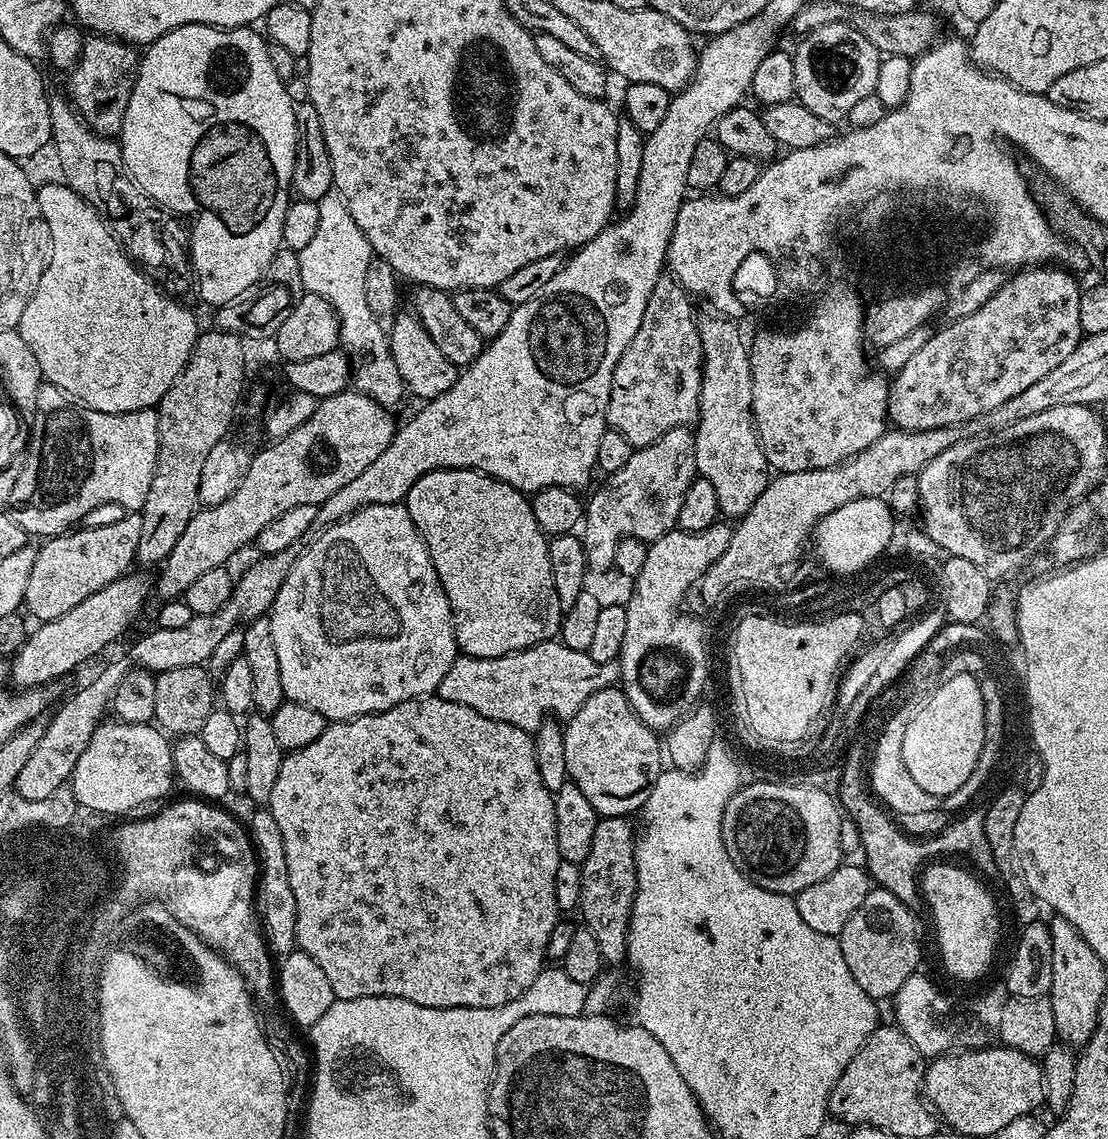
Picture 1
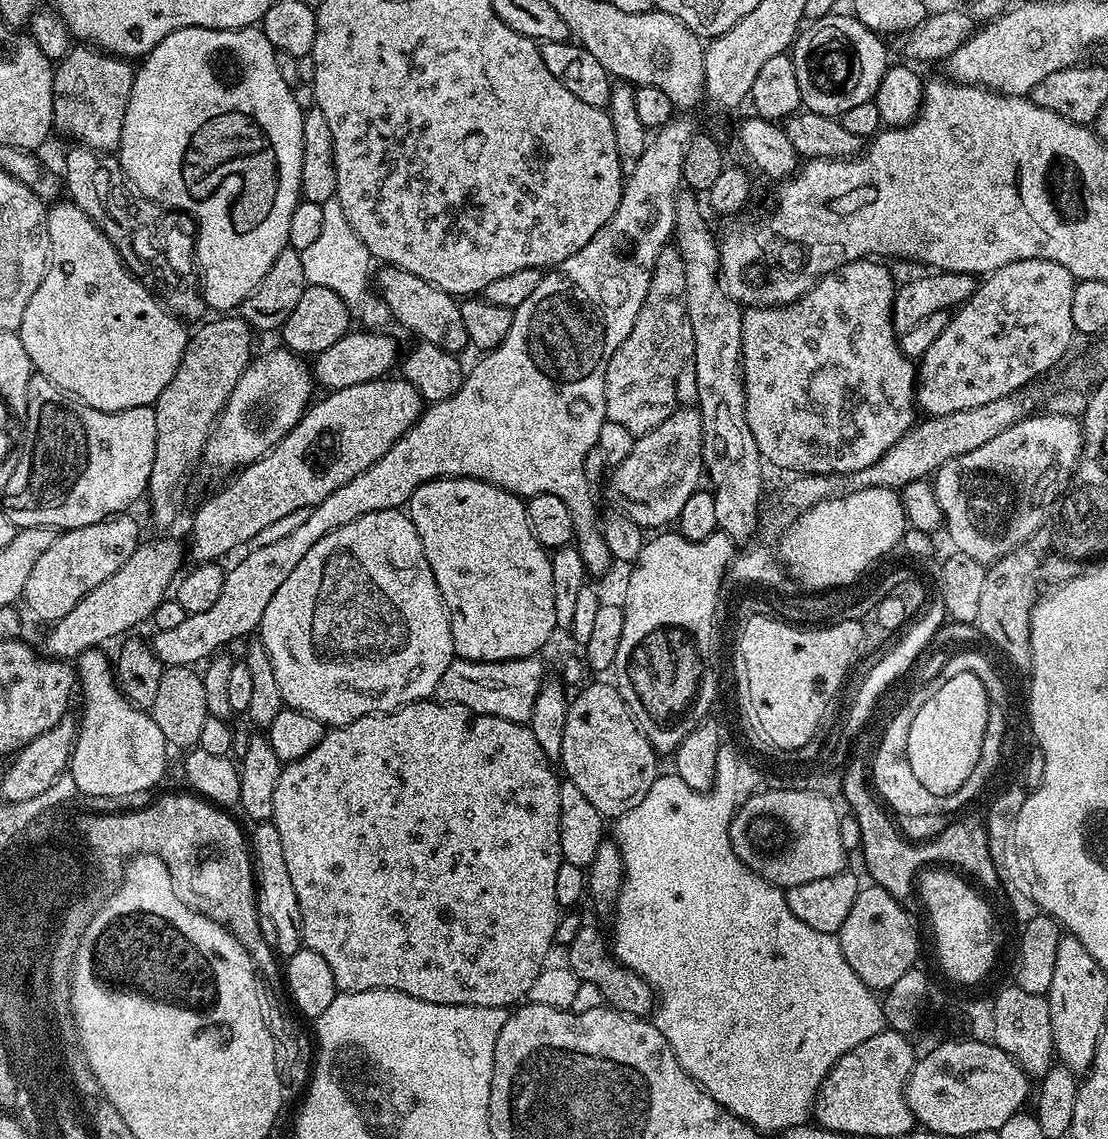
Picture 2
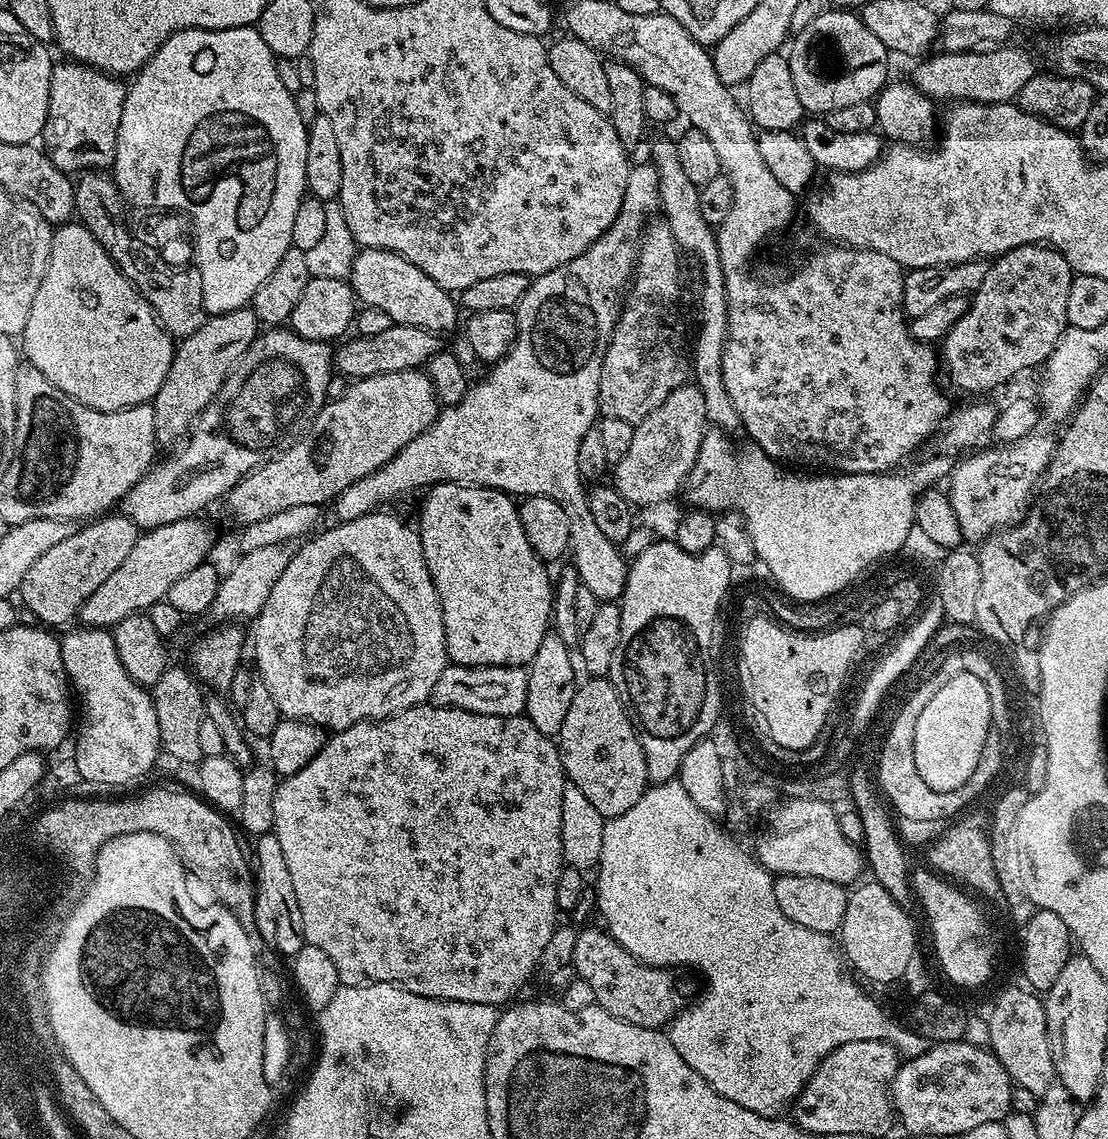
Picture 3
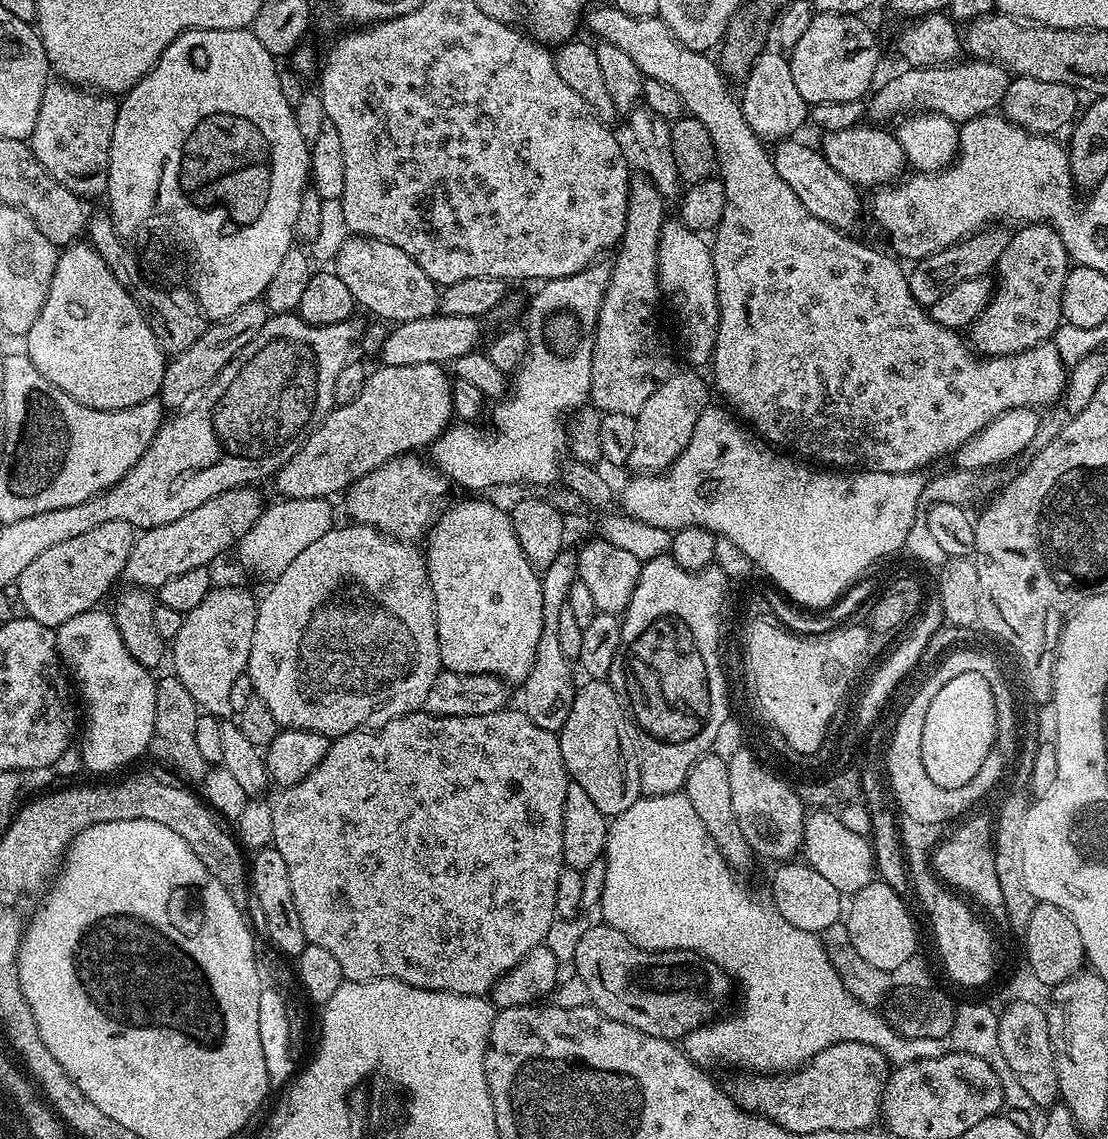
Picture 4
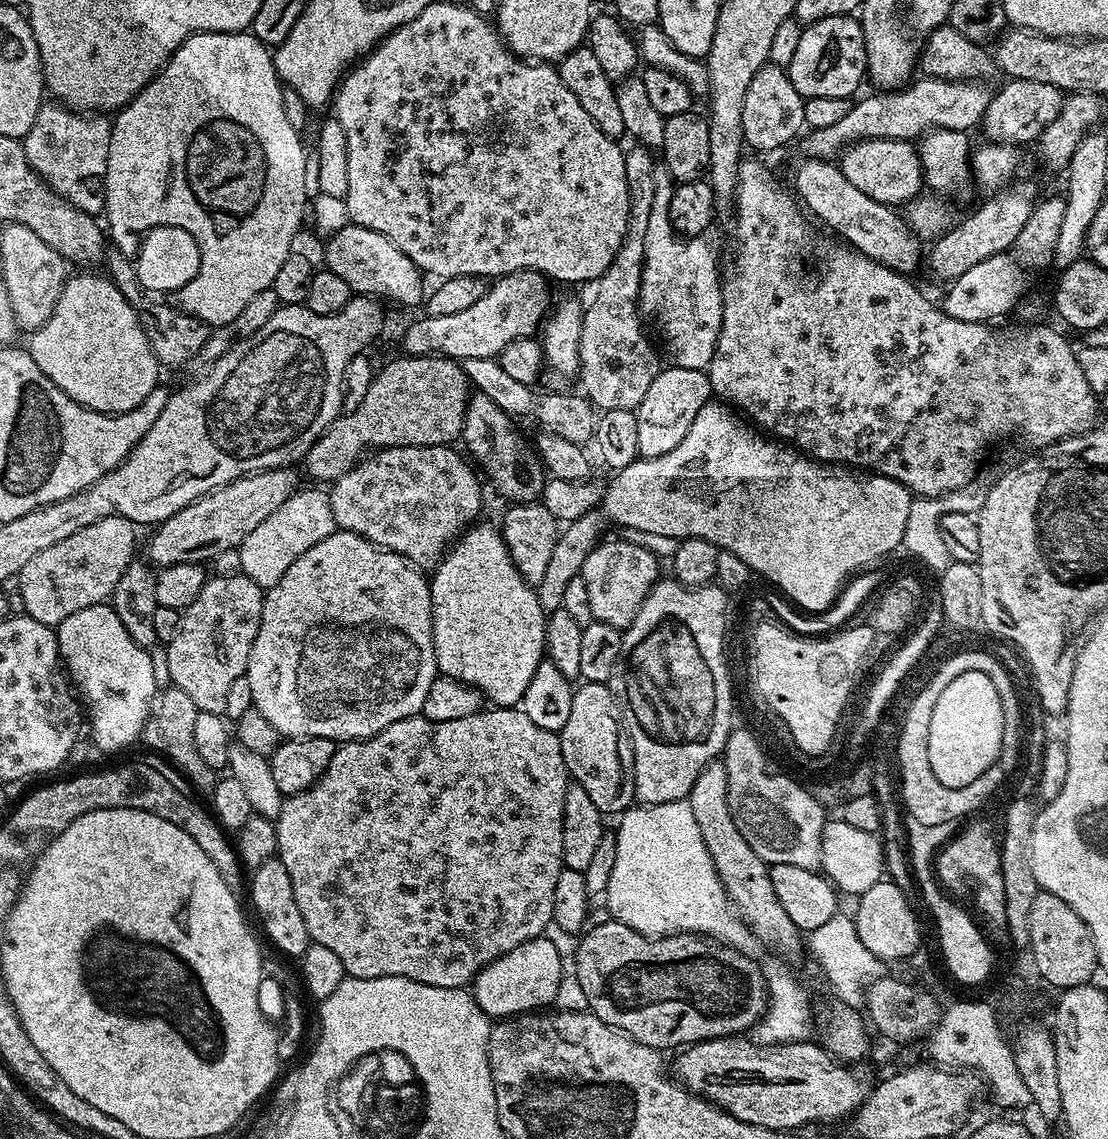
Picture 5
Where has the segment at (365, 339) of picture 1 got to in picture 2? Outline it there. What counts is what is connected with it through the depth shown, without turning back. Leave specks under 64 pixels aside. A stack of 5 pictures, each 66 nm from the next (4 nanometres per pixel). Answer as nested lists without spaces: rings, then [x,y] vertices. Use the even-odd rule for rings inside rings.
[[[327,200],[322,210],[322,230],[317,240],[300,253],[302,270],[309,284],[326,286],[326,290],[334,290],[349,306],[356,306],[370,288],[370,257],[362,238],[354,234],[354,226],[346,222],[346,214],[342,214],[342,206],[337,200]]]

